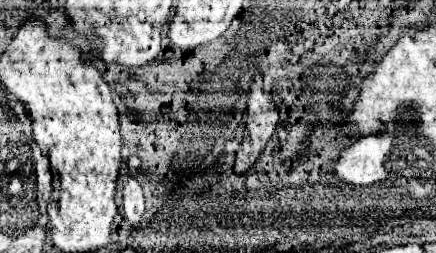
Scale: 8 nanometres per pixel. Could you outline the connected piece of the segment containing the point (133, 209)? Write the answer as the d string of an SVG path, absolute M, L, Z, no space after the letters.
M130 178L124 184L122 202L124 202L124 216L126 216L126 220L132 226L136 226L140 222L142 214L144 214L144 190L142 190L142 184L136 178Z

